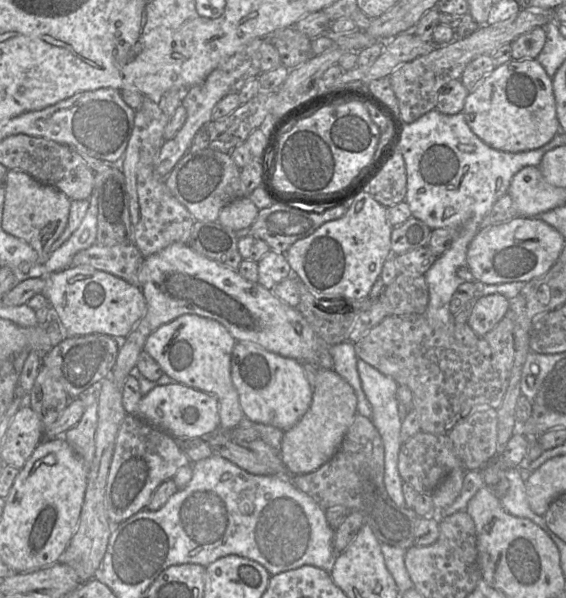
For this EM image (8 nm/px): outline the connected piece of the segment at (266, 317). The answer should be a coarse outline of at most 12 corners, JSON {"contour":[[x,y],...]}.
{"contour":[[173,243],[144,258],[146,312],[120,340],[120,389],[147,338],[184,314],[237,342],[317,364],[302,313],[237,270]]}

